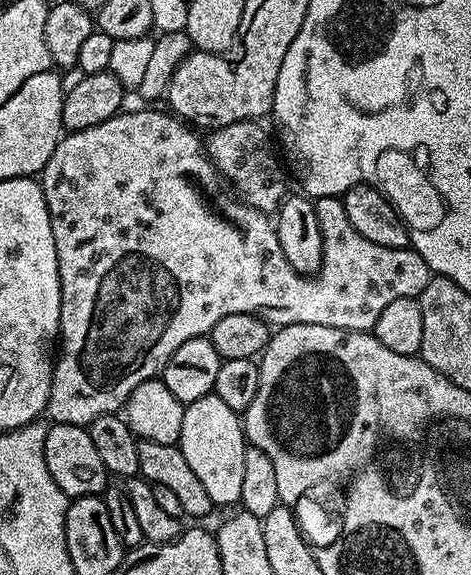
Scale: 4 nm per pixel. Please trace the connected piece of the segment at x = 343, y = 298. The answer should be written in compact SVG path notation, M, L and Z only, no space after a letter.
M145 106L142 112L122 110L116 116L107 118L107 122L99 122L99 126L91 126L87 130L79 130L62 135L59 146L55 146L55 154L47 158L47 166L39 173L39 183L47 210L51 218L51 234L55 234L55 254L59 258L59 286L61 287L61 334L59 351L53 366L53 381L47 409L48 419L55 424L79 424L88 426L92 420L100 416L117 414L129 401L131 390L139 386L139 382L160 377L167 366L171 354L196 336L209 334L221 318L228 315L245 314L257 316L269 326L286 328L292 324L310 324L311 326L331 326L339 330L352 332L372 332L375 322L379 322L379 314L395 298L420 297L430 278L427 262L412 247L392 248L379 246L375 242L367 242L351 222L347 222L347 210L344 203L335 196L316 197L319 230L323 234L323 262L315 276L301 276L287 262L287 258L279 254L274 237L257 236L256 208L246 204L232 191L227 190L217 167L209 160L209 153L203 147L203 140L196 136L190 125L182 122L168 111L156 112L155 107Z

